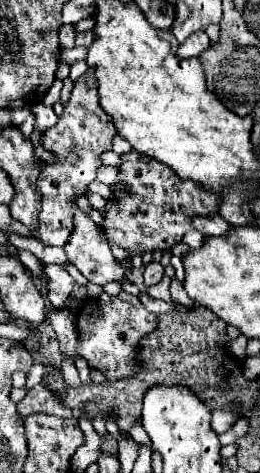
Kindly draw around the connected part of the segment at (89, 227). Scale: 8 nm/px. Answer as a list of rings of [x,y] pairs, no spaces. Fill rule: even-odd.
[[[75,208],[75,230],[65,246],[65,252],[79,272],[93,284],[119,282],[127,278],[125,268],[113,258],[109,244],[99,234],[99,226]]]

